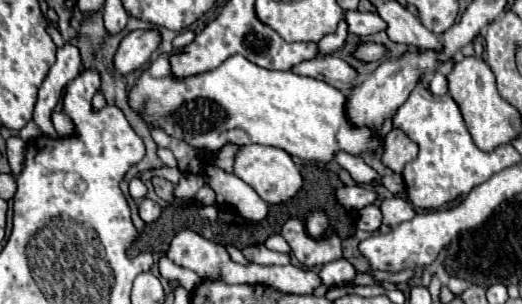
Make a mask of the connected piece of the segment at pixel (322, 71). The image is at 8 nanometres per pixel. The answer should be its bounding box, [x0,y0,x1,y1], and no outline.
[291,55,357,95]

